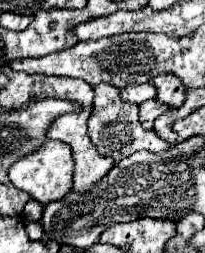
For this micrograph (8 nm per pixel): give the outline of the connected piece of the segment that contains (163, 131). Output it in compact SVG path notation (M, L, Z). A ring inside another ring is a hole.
M163 113L161 117L155 119L155 125L153 125L153 131L163 139L163 141L169 141L169 143L177 143L177 133L173 133L171 129L171 117L167 117L167 113ZM165 117L165 119L161 119Z

